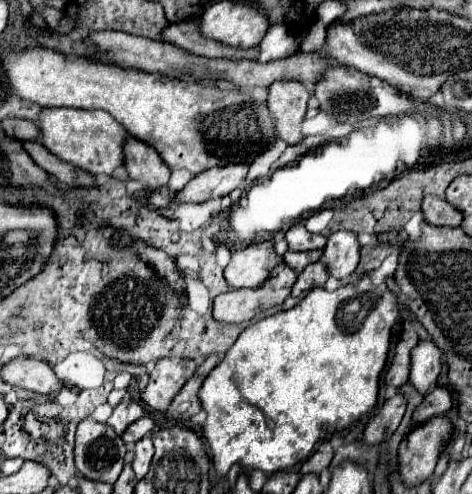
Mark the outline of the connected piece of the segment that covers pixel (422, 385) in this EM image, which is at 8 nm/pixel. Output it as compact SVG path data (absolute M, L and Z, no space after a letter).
M432 338L420 340L418 346L414 346L410 352L410 382L416 386L416 390L426 394L434 386L440 374L440 366L442 350L432 342Z

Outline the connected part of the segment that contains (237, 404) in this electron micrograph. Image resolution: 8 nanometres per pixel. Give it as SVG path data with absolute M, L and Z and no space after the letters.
M364 276L358 286L344 284L334 292L314 288L300 304L250 324L216 368L206 376L198 392L202 410L208 414L202 436L212 452L218 476L238 464L242 468L274 474L310 456L314 444L368 414L378 398L378 376L386 364L390 330L398 322L398 304L386 284L372 286Z

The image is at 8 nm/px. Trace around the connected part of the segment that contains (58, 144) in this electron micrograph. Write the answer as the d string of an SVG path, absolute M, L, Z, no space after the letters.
M42 108L38 116L38 140L58 158L70 162L92 176L112 176L114 168L122 166L122 138L126 130L104 110L78 108Z

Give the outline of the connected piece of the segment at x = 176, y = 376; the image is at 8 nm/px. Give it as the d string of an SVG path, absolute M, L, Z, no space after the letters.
M162 358L156 362L154 370L150 372L150 380L142 392L142 400L158 412L164 412L170 406L172 398L178 390L188 382L190 376L196 372L194 360L184 358Z

